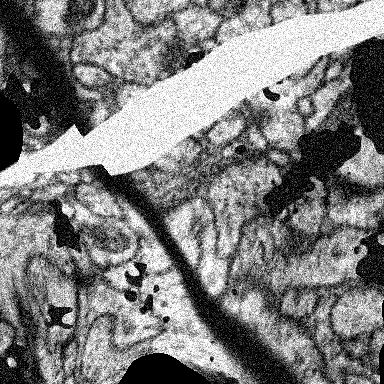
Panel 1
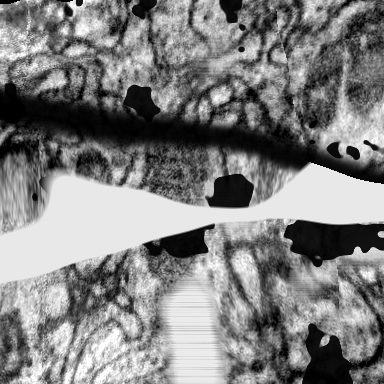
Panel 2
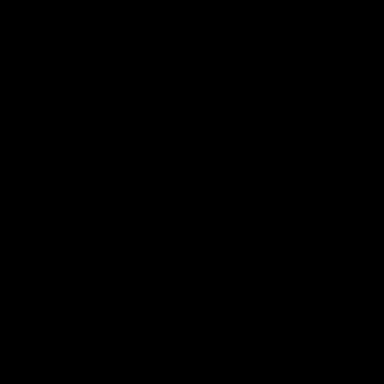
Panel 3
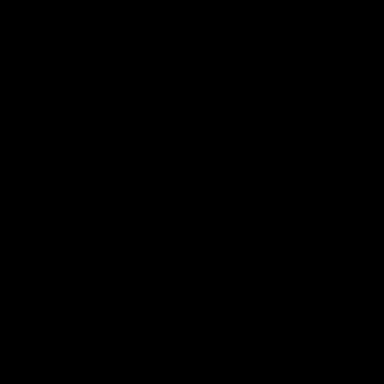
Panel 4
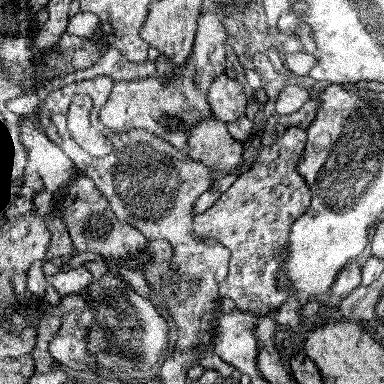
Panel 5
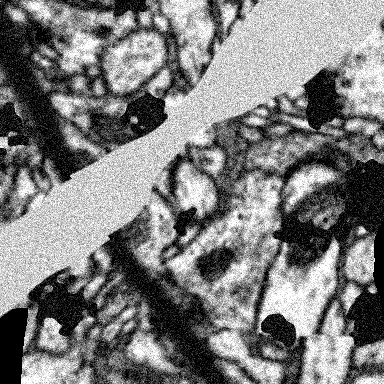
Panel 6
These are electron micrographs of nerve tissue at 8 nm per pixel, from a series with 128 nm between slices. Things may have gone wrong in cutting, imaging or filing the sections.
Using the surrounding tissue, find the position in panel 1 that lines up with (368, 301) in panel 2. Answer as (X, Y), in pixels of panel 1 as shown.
(336, 370)

